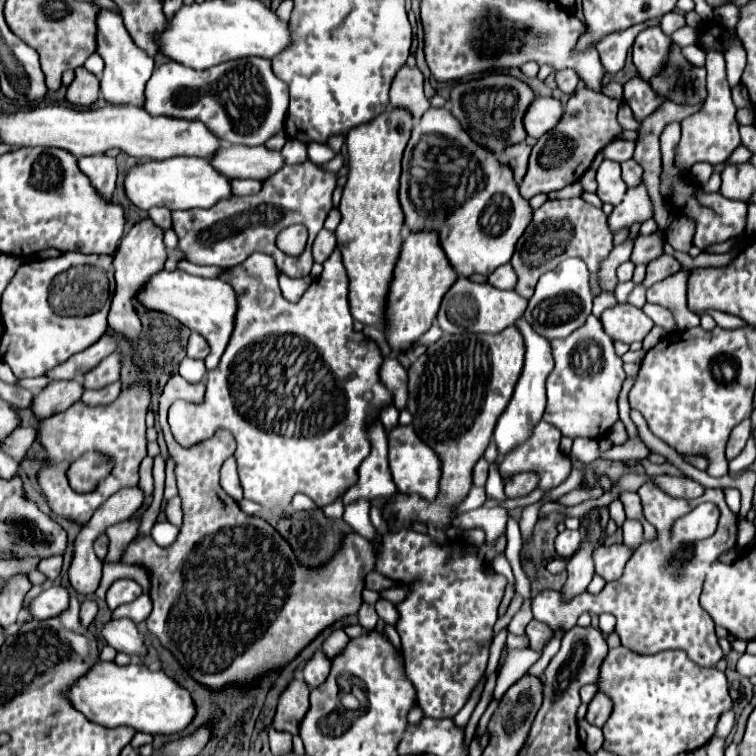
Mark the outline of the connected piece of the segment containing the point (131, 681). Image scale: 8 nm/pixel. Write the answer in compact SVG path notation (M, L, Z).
M98 660L96 666L80 676L64 694L68 694L66 698L70 704L90 722L106 728L130 726L146 734L174 734L184 730L194 718L190 694L162 670L154 672L144 664L118 666L114 662Z

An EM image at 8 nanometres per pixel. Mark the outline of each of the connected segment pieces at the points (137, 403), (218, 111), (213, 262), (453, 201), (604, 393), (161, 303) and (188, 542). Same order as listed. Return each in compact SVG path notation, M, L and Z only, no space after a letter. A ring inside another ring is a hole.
M144 380L138 386L128 386L122 394L106 406L86 406L84 402L76 402L72 408L60 414L52 414L50 418L38 418L36 436L46 456L38 470L38 484L46 496L50 510L70 522L84 526L96 508L100 508L114 492L122 488L130 488L138 484L138 466L146 456L146 424L144 416L150 406L150 384ZM88 452L100 452L112 460L112 470L106 478L102 478L92 492L74 492L68 484L66 470L68 466Z
M240 58L208 70L194 70L166 62L154 70L146 84L142 108L152 116L200 120L216 138L228 144L258 146L284 128L288 112L288 86L274 76L270 60Z
M310 160L296 166L284 166L262 182L262 190L258 194L222 198L208 210L176 210L172 214L172 222L180 240L178 246L186 252L192 264L200 266L232 268L260 250L276 260L280 272L292 278L308 276L314 264L310 246L332 208L334 188L336 176L320 170L320 166L312 164ZM292 224L304 224L308 228L308 242L300 256L286 256L276 248L278 232Z
M428 108L412 130L412 138L404 150L402 176L400 176L400 206L404 212L404 226L408 232L434 230L440 246L456 270L456 274L492 274L498 266L508 264L518 238L524 234L532 220L532 208L520 196L514 174L506 164L500 164L494 152L476 144L470 134L460 126L448 108Z
M588 316L586 322L576 328L568 338L556 340L550 344L554 356L554 370L546 380L546 410L542 420L556 426L562 436L584 436L598 438L608 434L610 426L618 420L618 394L624 384L622 360L614 352L614 344L604 334L600 320L596 316Z
M162 270L154 278L148 278L148 282L138 290L136 300L148 310L158 310L168 316L174 316L192 332L202 334L210 344L210 354L204 360L206 370L214 370L218 366L218 360L232 334L232 318L236 314L236 294L232 286L228 286L220 278L200 278L186 274L182 270L174 272Z
M176 374L168 380L160 396L158 422L162 426L168 452L176 464L174 474L184 512L180 534L176 542L166 548L146 538L134 540L128 544L122 562L142 564L150 570L150 598L154 602L154 610L146 620L148 632L154 634L160 644L172 652L188 676L212 692L222 692L226 686L238 686L242 692L248 692L262 678L270 676L270 672L282 670L286 664L290 664L328 626L350 614L358 614L362 606L364 578L376 566L376 546L368 538L350 532L344 536L340 548L324 566L306 568L292 556L288 540L280 536L274 526L270 526L264 518L242 512L234 498L230 498L218 484L220 466L236 450L232 434L228 430L216 430L212 438L184 448L174 440L166 422L168 408L174 400L202 402L204 390L204 382L190 384L180 374Z

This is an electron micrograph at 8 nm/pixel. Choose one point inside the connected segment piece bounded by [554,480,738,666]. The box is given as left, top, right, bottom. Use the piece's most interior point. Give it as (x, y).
(657, 601)

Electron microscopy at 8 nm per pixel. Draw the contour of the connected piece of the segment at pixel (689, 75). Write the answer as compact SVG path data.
M672 42L668 58L662 70L648 80L652 90L664 100L676 104L702 104L706 92L706 68L692 66L680 52L680 46Z

